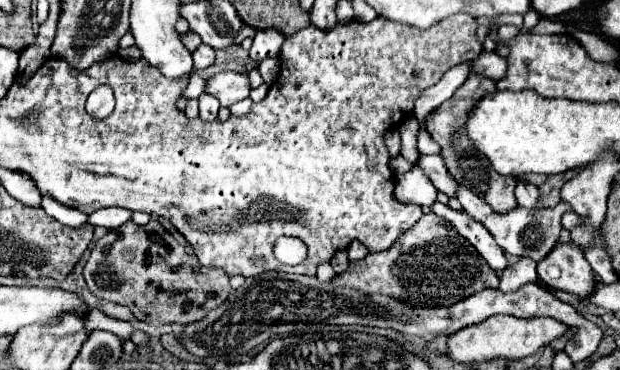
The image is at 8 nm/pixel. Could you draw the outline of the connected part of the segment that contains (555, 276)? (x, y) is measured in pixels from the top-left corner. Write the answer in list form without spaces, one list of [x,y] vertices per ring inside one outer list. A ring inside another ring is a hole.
[[[556,243],[556,246],[537,265],[538,277],[554,289],[564,289],[576,293],[578,297],[588,297],[594,285],[594,271],[584,259],[580,247],[574,243]]]

